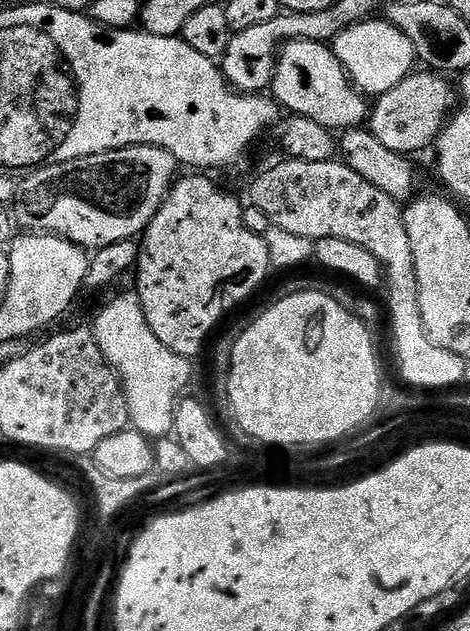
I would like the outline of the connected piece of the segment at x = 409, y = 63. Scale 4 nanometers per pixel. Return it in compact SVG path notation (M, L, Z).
M369 18L361 24L352 24L336 35L330 47L346 70L352 87L368 98L386 94L386 90L394 90L394 86L398 86L398 82L410 75L418 64L410 38L406 38L406 34L402 34L384 18Z

